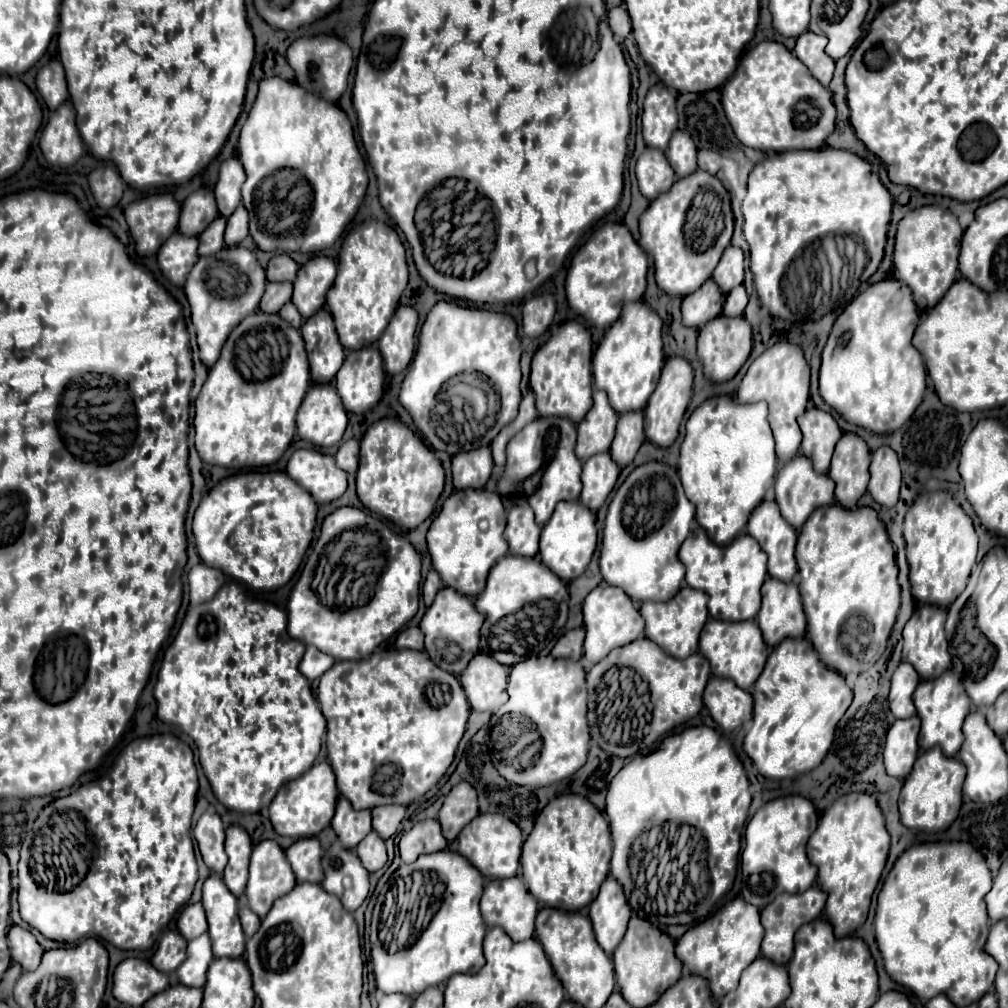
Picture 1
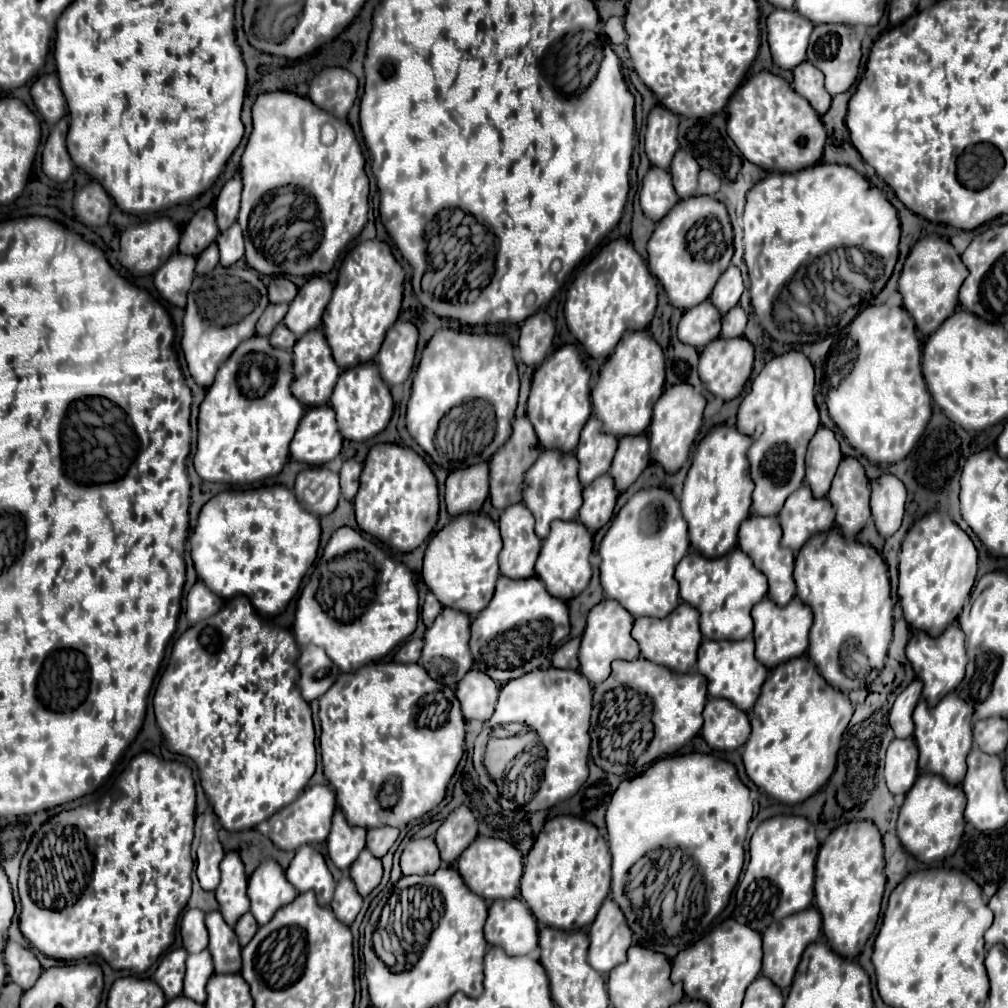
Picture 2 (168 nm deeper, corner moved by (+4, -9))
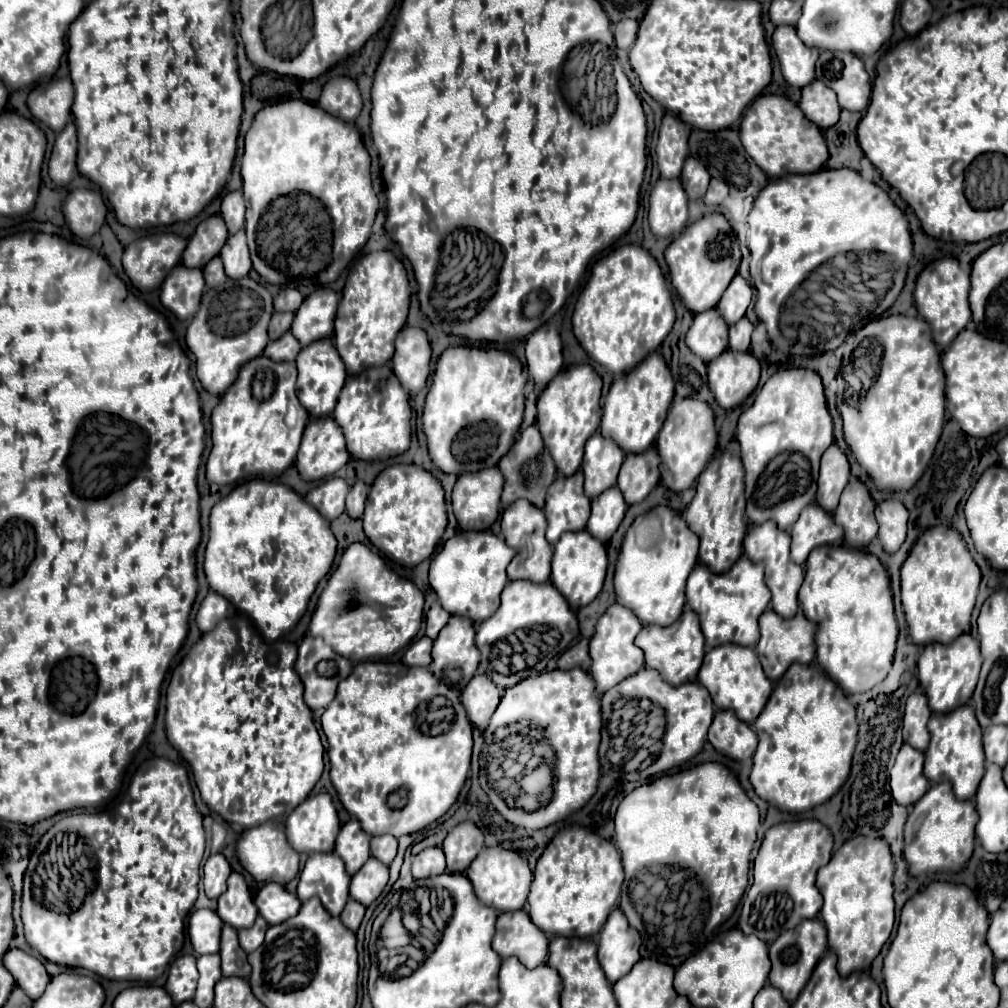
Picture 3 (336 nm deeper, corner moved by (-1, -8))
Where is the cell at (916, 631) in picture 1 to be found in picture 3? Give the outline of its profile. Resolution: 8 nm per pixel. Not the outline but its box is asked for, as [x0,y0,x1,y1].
[919,633,983,713]

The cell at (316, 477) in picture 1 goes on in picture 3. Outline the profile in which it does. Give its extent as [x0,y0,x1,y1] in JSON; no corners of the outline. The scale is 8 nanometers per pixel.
[307,479,349,521]

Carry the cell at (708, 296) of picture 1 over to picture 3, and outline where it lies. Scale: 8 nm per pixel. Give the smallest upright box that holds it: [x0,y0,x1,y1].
[687,309,729,363]

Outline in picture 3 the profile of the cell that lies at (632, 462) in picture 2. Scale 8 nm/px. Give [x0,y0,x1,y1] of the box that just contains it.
[617,449,659,505]

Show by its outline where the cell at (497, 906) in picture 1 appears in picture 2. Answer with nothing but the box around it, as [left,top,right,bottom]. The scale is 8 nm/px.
[484,898,538,956]

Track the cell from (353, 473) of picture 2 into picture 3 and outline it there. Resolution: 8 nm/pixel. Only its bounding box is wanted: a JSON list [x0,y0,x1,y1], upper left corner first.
[347,481,369,519]

